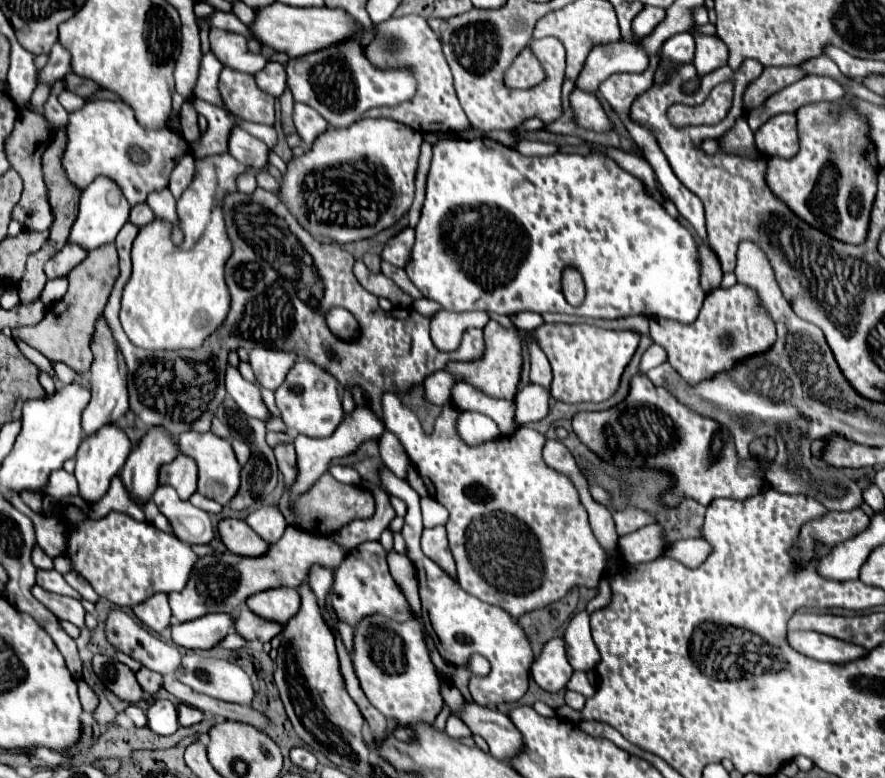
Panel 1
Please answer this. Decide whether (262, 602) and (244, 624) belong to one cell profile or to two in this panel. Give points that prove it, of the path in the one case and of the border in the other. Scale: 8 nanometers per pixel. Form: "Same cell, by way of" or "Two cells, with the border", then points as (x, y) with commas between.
Two cells, with the border (246, 604), (259, 617), (284, 624)

